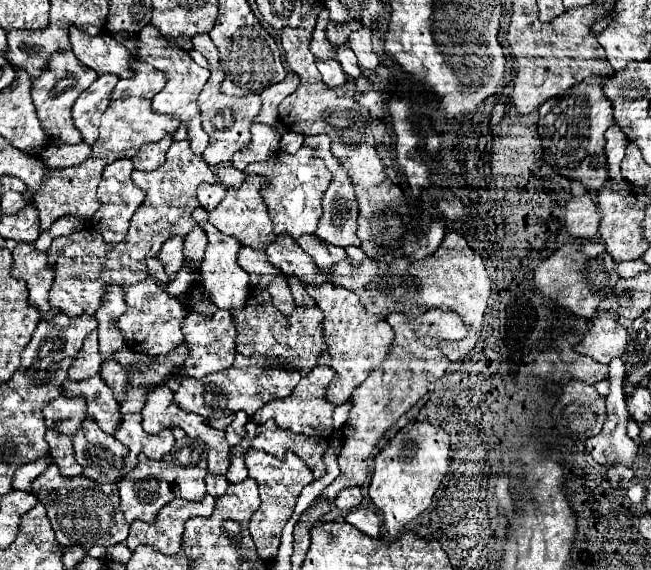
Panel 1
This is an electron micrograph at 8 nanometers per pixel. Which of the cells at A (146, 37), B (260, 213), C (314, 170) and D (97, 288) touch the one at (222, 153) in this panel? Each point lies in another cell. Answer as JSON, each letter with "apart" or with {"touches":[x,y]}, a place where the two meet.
{"A":{"touches":[199,112]},"B":"apart","C":{"touches":[220,164]},"D":{"touches":[206,162]}}

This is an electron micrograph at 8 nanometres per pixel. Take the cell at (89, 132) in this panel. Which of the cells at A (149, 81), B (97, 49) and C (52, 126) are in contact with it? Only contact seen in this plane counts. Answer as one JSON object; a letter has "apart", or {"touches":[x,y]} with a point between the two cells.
{"A":{"touches":[113,89]},"B":{"touches":[110,73]},"C":{"touches":[74,103]}}

